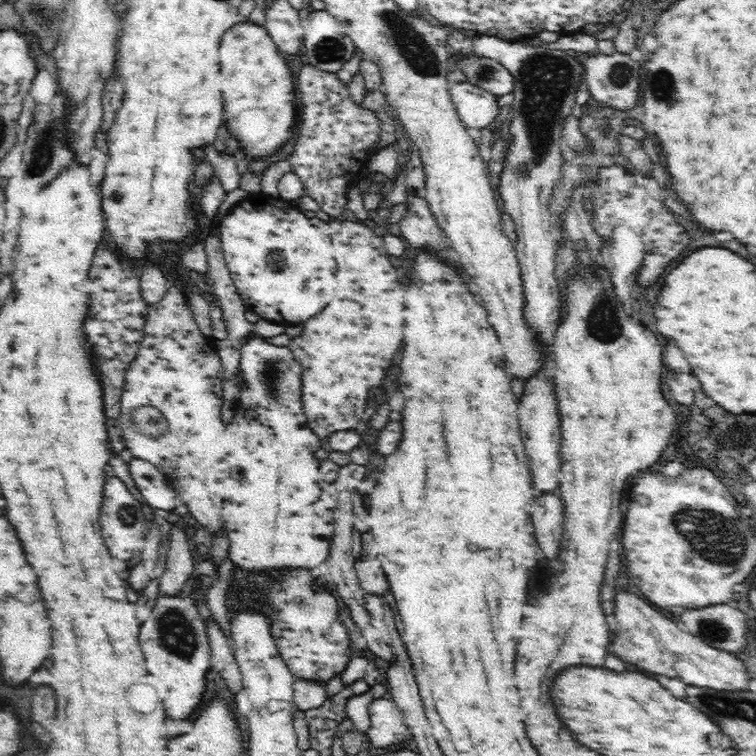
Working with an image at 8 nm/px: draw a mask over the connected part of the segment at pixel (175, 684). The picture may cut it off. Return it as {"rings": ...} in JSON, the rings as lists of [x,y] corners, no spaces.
{"rings":[[[165,595],[159,596],[147,620],[140,624],[138,640],[146,658],[145,664],[148,664],[148,674],[152,674],[158,698],[164,702],[166,716],[172,720],[186,720],[192,716],[206,692],[211,648],[205,624],[207,622],[200,617],[192,598]]]}

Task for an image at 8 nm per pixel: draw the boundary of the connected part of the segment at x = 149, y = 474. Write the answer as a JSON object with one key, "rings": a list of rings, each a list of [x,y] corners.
{"rings":[[[133,458],[128,465],[136,488],[151,507],[173,512],[181,502],[173,489],[164,480],[161,472],[151,462]]]}

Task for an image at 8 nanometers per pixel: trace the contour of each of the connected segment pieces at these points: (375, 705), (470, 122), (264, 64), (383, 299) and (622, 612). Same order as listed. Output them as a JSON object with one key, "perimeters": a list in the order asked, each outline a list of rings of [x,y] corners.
{"perimeters":[[[[378,698],[367,708],[371,723],[366,735],[372,747],[391,747],[412,739],[411,731],[393,701]]],[[[468,82],[453,85],[450,88],[452,105],[466,129],[482,129],[494,122],[501,108],[498,96]]],[[[246,19],[231,26],[219,40],[218,80],[223,102],[223,123],[240,142],[246,156],[258,158],[276,152],[292,136],[298,106],[292,73],[266,29]]],[[[262,192],[247,193],[246,197],[233,206],[232,210],[219,223],[218,228],[223,260],[226,261],[235,290],[242,297],[243,304],[248,308],[248,311],[252,310],[252,312],[259,314],[262,319],[280,323],[284,326],[296,323],[303,324],[302,333],[292,338],[287,347],[291,350],[293,356],[296,356],[296,361],[298,361],[302,369],[301,405],[311,431],[316,436],[323,438],[338,431],[360,428],[360,425],[367,421],[367,415],[364,410],[368,408],[366,399],[370,388],[382,386],[382,380],[384,380],[388,368],[394,362],[392,354],[396,356],[398,344],[402,344],[402,338],[408,338],[408,335],[414,332],[414,324],[418,324],[426,316],[424,308],[430,306],[430,302],[426,302],[422,298],[422,294],[418,294],[418,288],[408,288],[408,284],[410,284],[410,268],[408,268],[408,276],[398,280],[396,267],[388,259],[390,254],[383,245],[382,237],[376,235],[374,231],[361,223],[340,222],[338,220],[328,221],[322,214],[316,218],[307,218],[304,215],[304,211],[297,206],[293,206],[290,201],[282,199],[280,196],[277,198],[267,197]]],[[[616,588],[614,618],[616,630],[612,636],[610,650],[615,656],[624,658],[654,674],[666,674],[692,686],[704,686],[719,691],[750,691],[750,673],[746,665],[733,653],[710,647],[700,638],[686,633],[677,620],[670,619],[652,608],[650,603],[638,598],[632,592]]]]}

